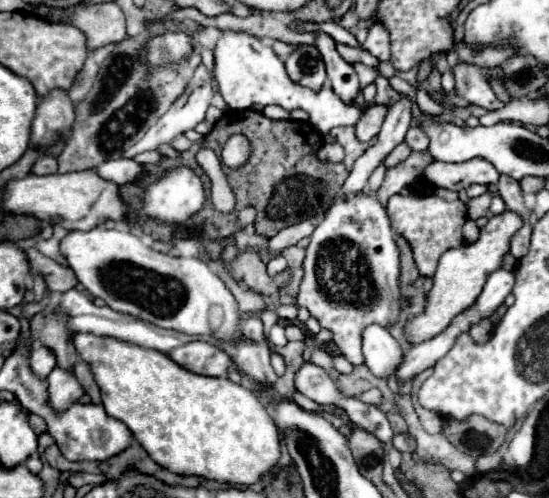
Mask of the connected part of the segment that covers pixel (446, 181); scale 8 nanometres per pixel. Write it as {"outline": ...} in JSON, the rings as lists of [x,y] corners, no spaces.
{"outline":[[[480,157],[470,159],[466,163],[432,161],[422,169],[420,175],[430,185],[442,187],[442,189],[452,189],[452,191],[458,191],[462,187],[470,187],[472,183],[490,185],[490,183],[496,183],[500,177],[496,167],[490,161],[480,159]]]}

